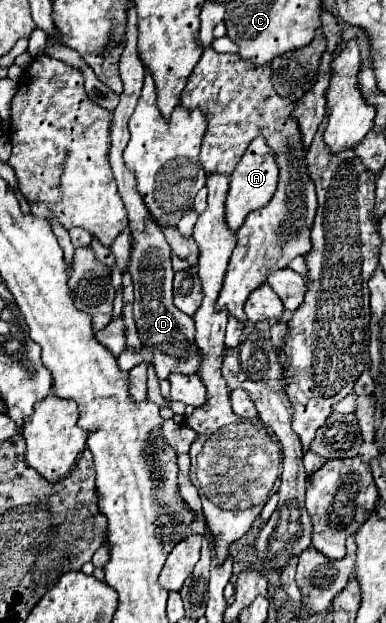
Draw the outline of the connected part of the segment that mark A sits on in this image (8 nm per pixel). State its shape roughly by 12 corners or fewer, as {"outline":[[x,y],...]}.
{"outline":[[255,138],[231,174],[227,224],[235,232],[277,190],[277,162]]}

